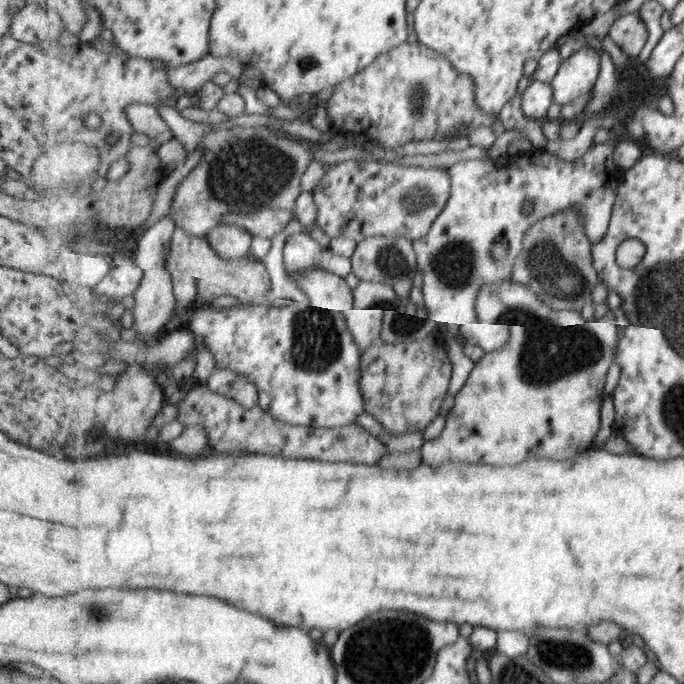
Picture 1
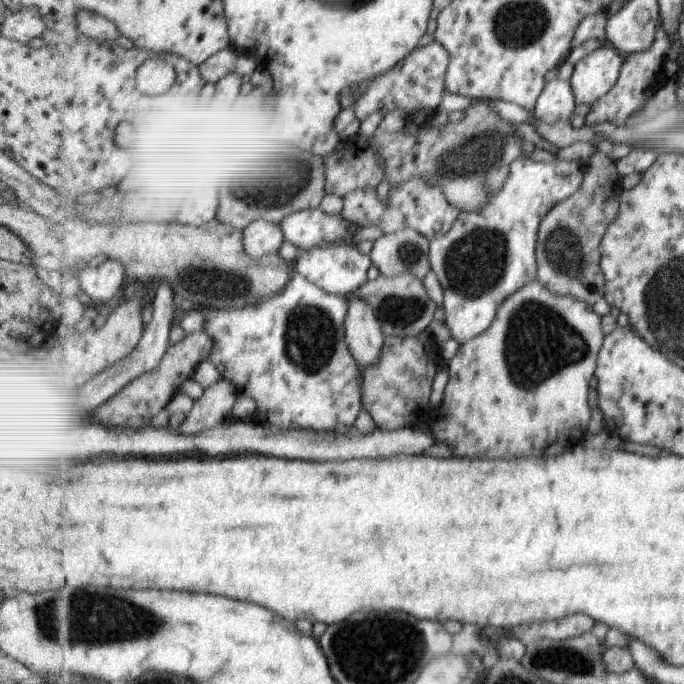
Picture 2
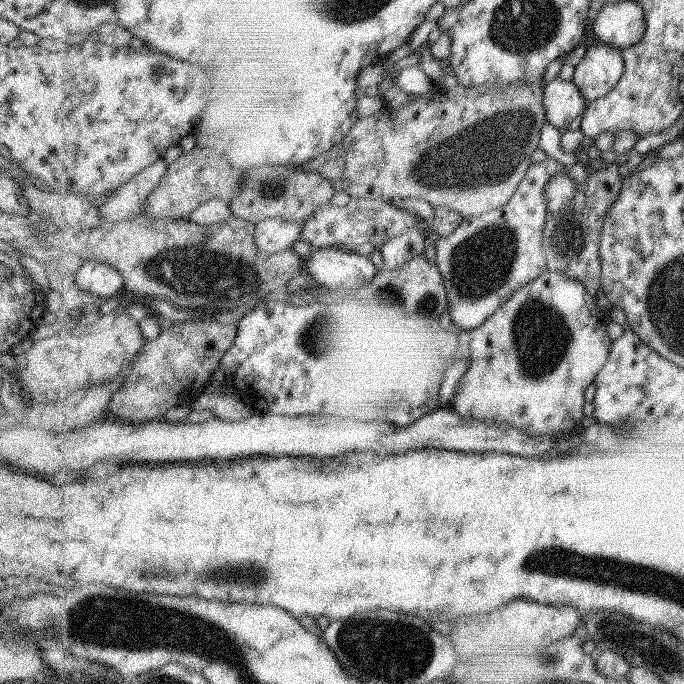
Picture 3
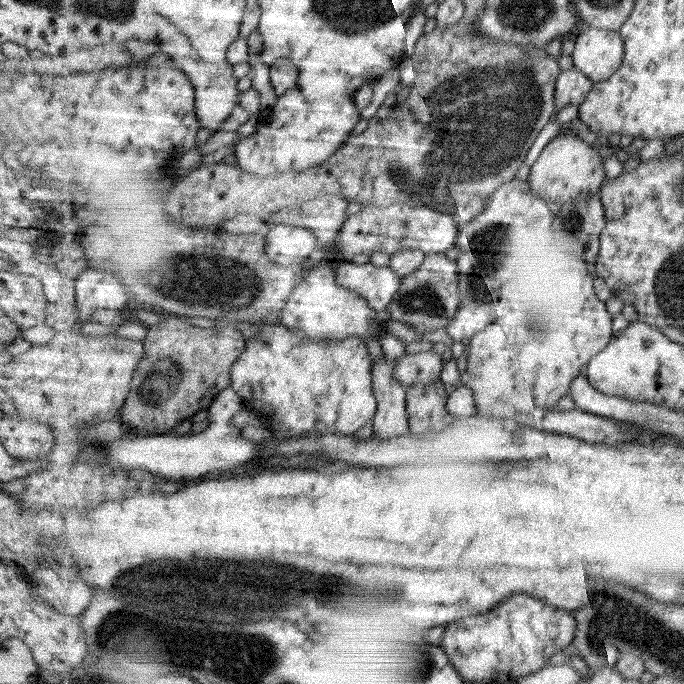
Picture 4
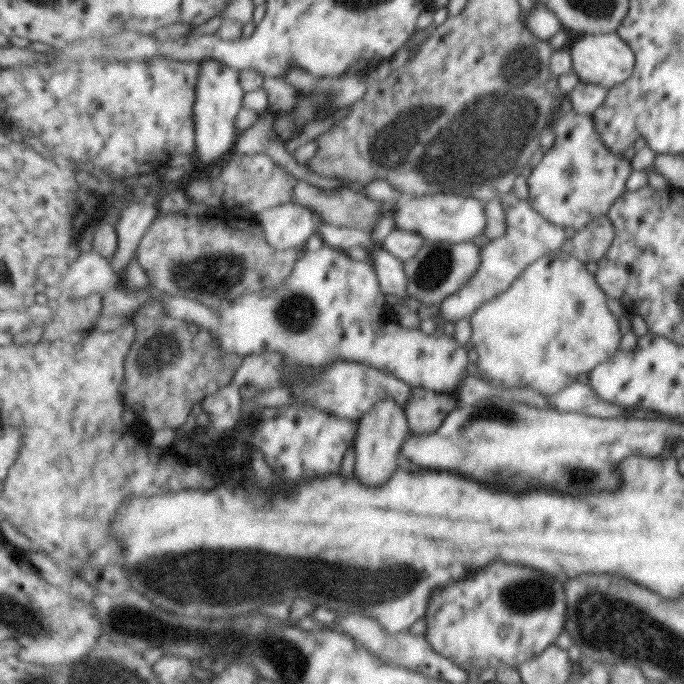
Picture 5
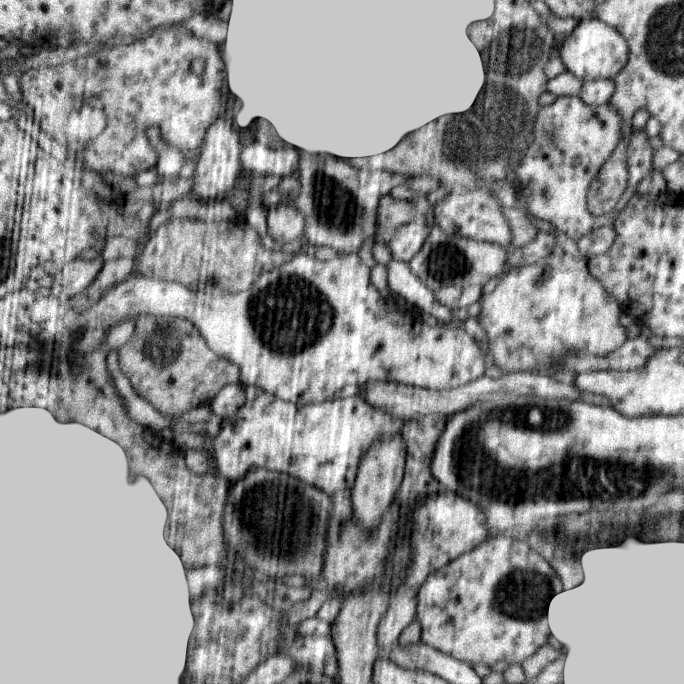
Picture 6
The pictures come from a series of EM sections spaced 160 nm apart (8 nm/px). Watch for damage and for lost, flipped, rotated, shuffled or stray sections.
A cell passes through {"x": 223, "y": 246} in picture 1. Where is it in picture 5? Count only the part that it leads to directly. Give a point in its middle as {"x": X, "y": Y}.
{"x": 293, "y": 226}

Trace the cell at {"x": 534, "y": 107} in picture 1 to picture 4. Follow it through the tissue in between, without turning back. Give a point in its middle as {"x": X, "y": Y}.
{"x": 574, "y": 88}

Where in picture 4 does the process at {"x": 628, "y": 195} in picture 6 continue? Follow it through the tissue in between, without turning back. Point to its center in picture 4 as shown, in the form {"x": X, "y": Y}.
{"x": 570, "y": 170}

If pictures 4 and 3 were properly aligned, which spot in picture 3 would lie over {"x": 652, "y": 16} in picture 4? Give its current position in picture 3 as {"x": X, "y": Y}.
{"x": 655, "y": 28}

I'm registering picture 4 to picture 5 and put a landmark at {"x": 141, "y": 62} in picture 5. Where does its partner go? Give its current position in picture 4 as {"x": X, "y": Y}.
{"x": 144, "y": 74}

